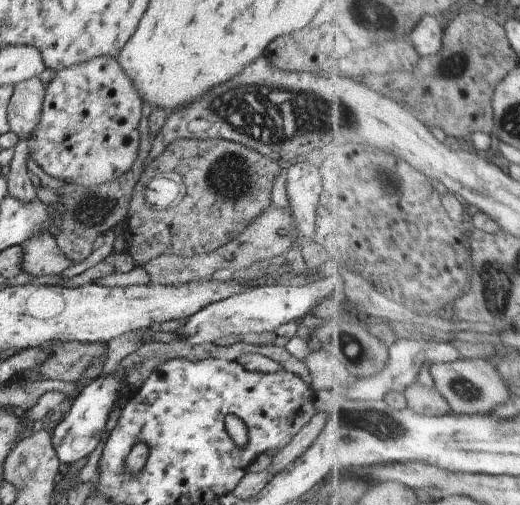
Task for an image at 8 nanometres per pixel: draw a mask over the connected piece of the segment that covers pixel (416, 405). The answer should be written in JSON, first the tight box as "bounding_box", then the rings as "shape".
{"bounding_box":[406,379,452,416],"shape":[[[412,379],[412,385],[406,389],[409,407],[416,412],[431,416],[443,416],[452,412],[452,405],[446,395],[436,385],[424,385]]]}

